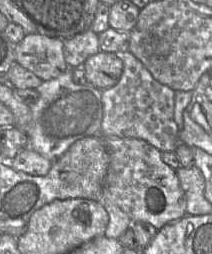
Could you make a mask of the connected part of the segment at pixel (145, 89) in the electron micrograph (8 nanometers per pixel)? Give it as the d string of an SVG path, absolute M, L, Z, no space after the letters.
M129 50L118 54L123 61L123 71L116 85L102 89L101 134L143 139L161 152L175 152L180 144L178 127L174 120L175 91L158 82Z

